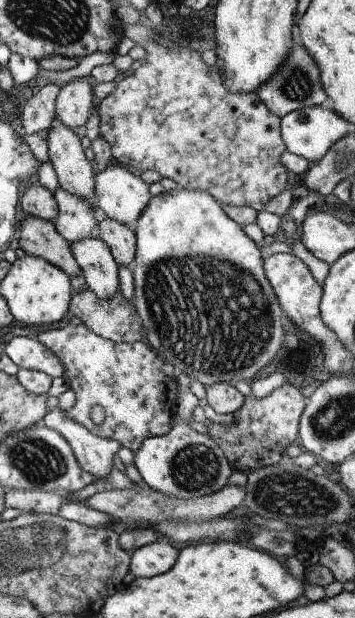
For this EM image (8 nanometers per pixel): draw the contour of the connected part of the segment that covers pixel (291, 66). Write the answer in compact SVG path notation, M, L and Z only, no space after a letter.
M302 43L290 51L286 61L276 71L276 75L264 85L260 85L260 89L256 93L268 109L280 118L292 111L311 106L322 106L322 103L328 101L328 95L326 95L322 81L320 81L320 69Z

